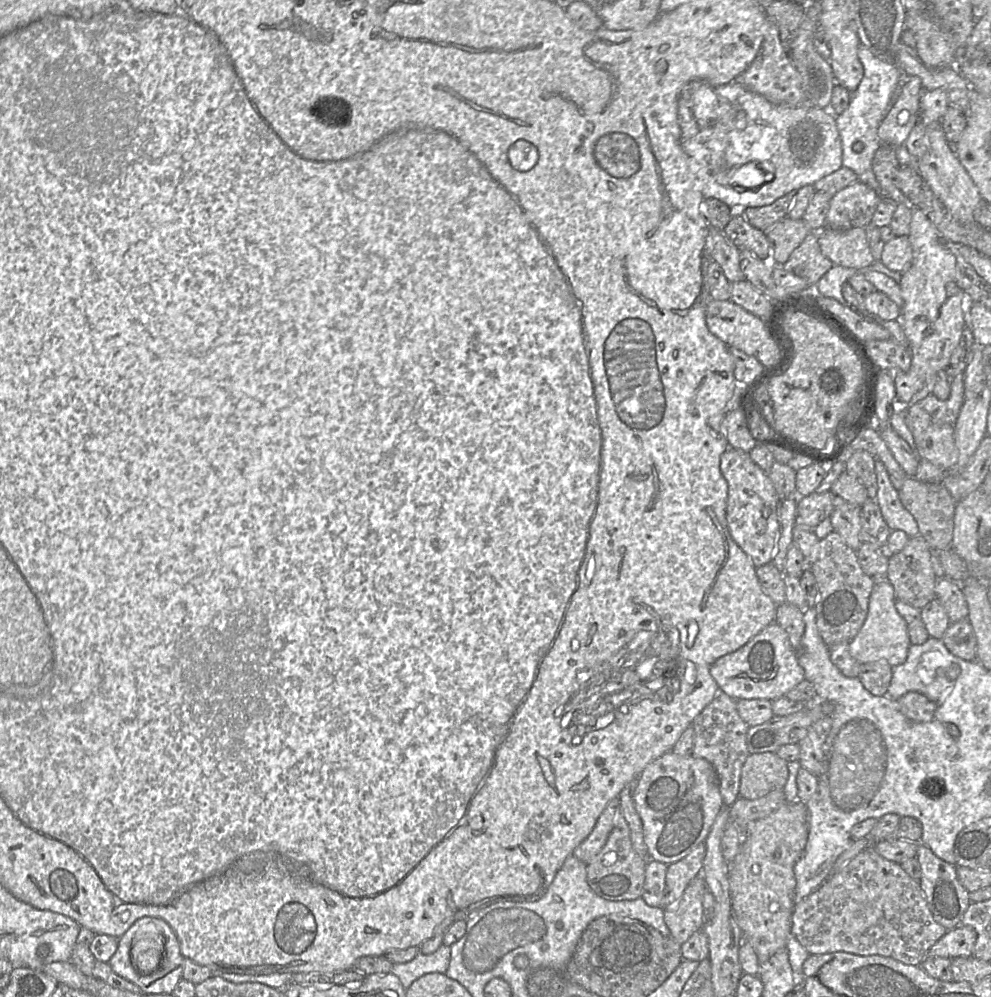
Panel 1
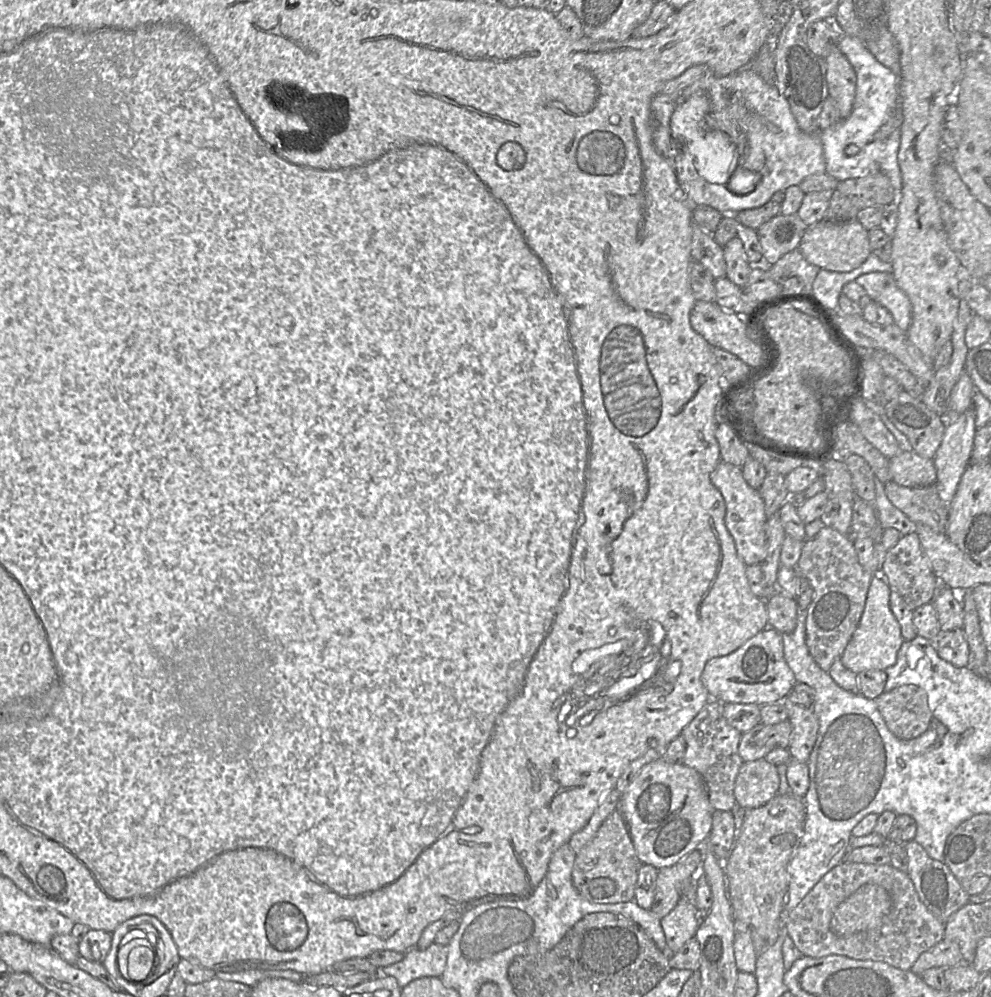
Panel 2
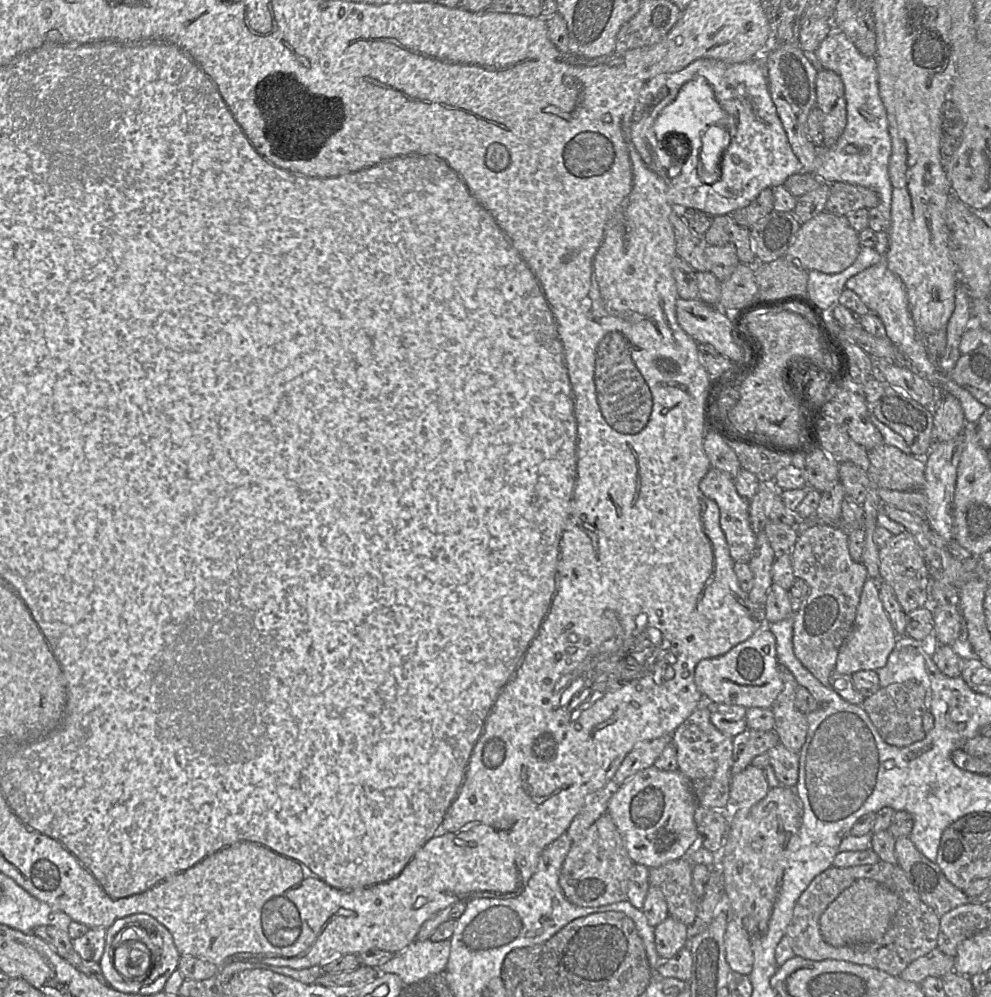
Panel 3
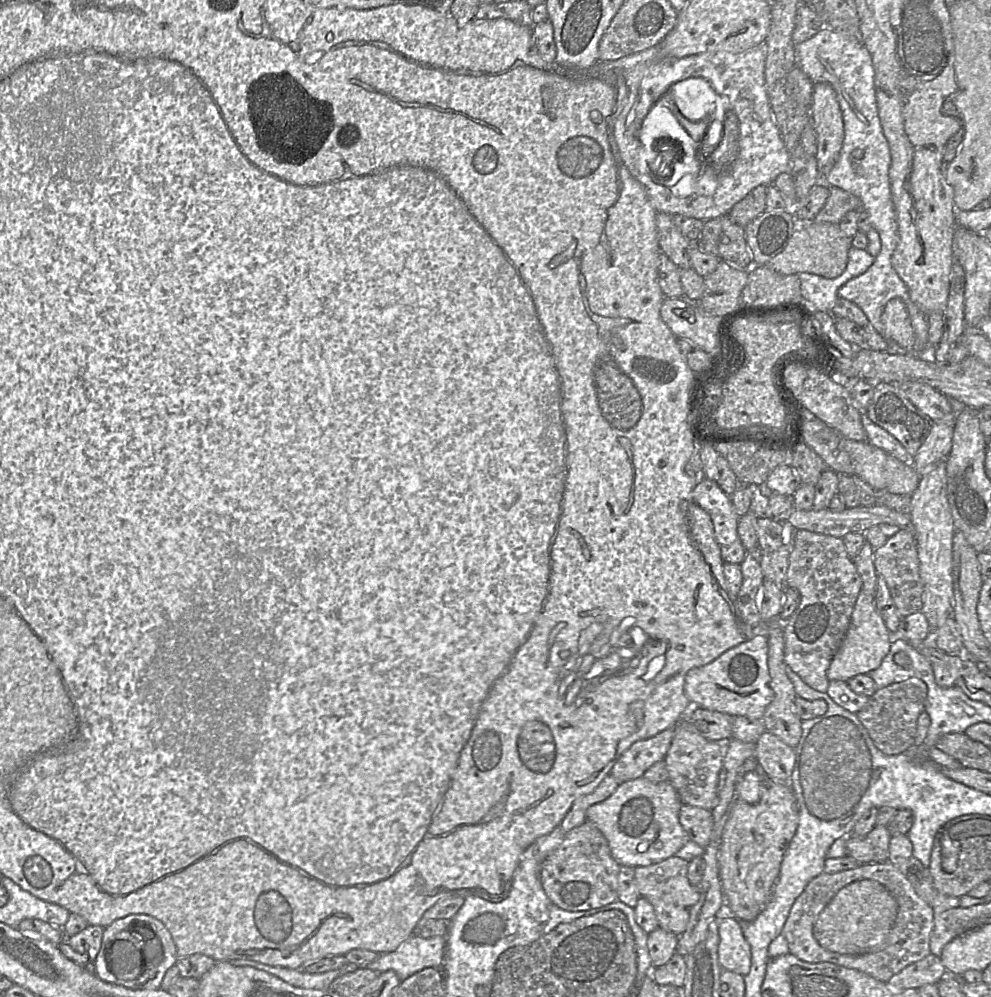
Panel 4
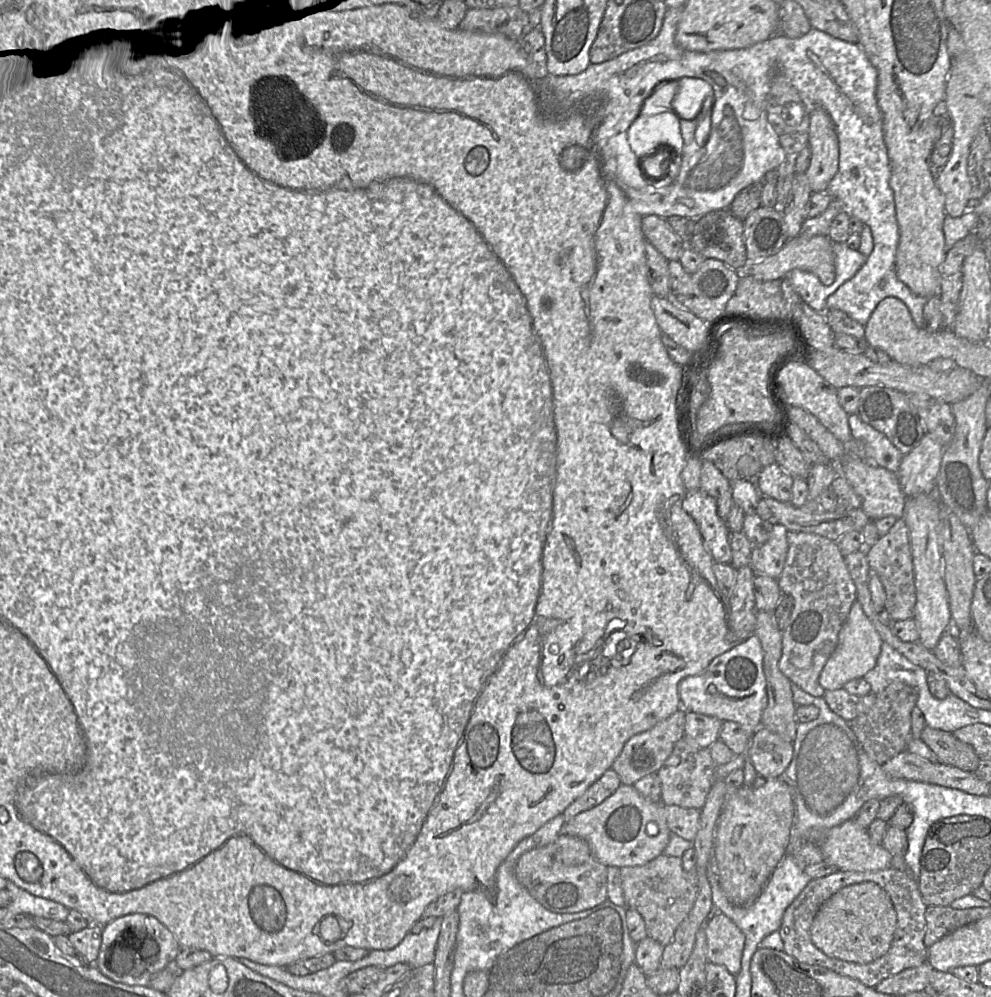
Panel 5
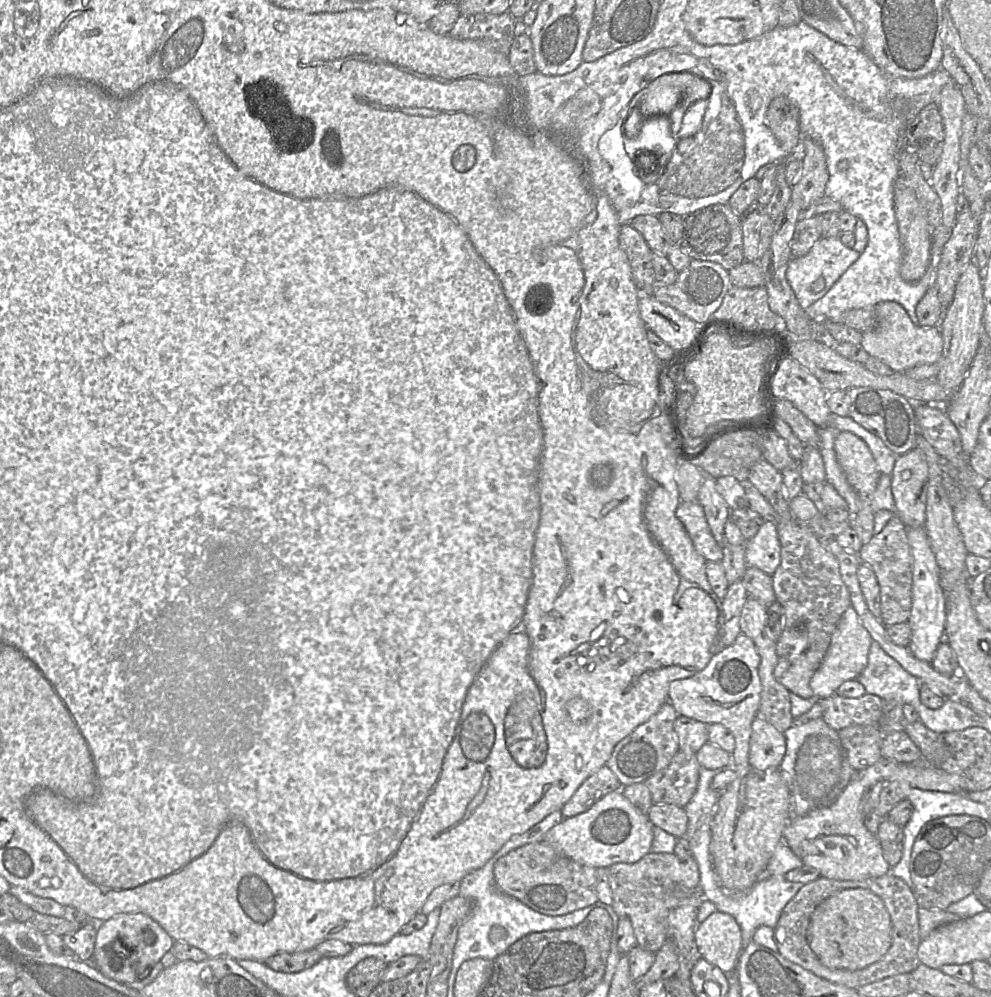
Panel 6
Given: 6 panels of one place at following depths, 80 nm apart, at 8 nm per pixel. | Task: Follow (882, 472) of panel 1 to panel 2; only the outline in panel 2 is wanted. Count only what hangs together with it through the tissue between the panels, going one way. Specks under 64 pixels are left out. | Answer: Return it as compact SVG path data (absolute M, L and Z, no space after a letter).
M875 477L875 500L873 504L880 528L894 528L903 536L914 533L916 524L890 502L885 493L885 485Z

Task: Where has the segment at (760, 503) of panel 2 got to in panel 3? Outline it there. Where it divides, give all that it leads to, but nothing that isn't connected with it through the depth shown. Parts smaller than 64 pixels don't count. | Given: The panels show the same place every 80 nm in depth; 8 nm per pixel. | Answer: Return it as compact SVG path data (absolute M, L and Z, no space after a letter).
M711 468L699 484L701 492L716 502L720 512L720 527L725 534L730 556L735 562L748 563L751 559L756 537L749 521L749 500L740 496L735 487L735 481L724 471Z

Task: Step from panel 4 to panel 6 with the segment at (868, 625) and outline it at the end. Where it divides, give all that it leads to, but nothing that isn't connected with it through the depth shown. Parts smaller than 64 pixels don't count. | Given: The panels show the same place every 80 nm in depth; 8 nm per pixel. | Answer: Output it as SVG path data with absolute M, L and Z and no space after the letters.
M849 606L842 614L833 634L827 652L810 680L810 687L816 698L827 698L836 694L837 688L847 680L856 679L868 663L872 638L863 626L857 612Z

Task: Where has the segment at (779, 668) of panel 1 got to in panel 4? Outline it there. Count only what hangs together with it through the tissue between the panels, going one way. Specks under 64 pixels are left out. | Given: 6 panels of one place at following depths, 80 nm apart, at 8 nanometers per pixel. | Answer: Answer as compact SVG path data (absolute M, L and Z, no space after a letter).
M758 634L727 650L712 662L691 669L685 676L684 692L690 704L700 708L734 717L762 718L774 696L768 670L767 636Z

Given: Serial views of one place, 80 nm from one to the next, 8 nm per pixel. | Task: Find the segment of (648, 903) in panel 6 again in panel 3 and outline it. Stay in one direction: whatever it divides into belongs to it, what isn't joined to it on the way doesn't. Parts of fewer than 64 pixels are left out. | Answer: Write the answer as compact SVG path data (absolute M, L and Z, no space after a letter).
M681 858L649 870L649 885L661 889L668 916L690 926L698 910L698 898L692 885L692 863Z

